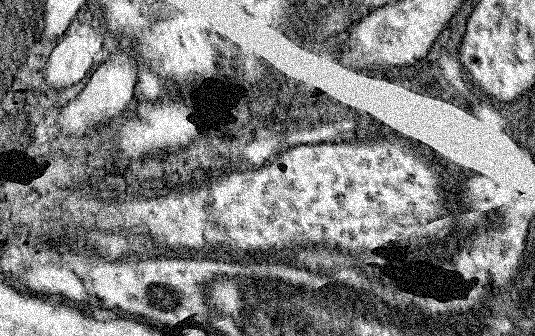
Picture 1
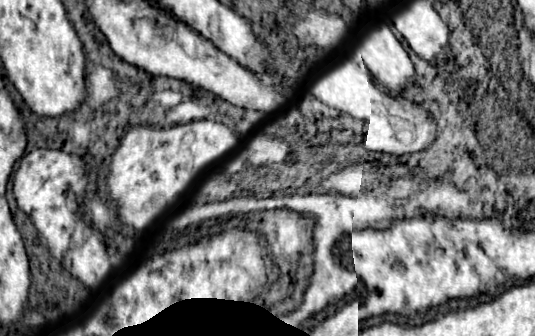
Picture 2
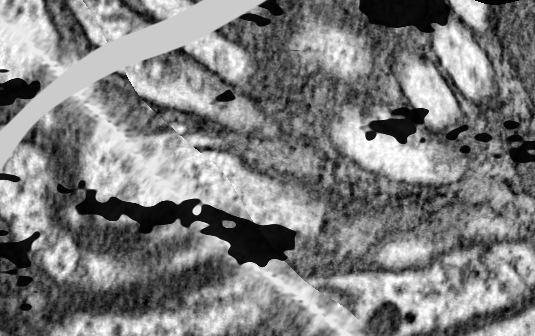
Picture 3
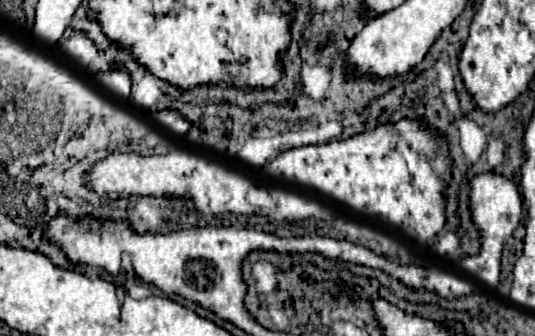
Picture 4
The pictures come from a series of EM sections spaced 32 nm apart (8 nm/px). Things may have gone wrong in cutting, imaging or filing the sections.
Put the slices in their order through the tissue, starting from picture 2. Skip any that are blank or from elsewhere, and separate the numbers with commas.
2, 3, 1, 4

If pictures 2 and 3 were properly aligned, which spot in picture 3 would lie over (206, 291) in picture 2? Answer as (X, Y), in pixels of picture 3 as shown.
(219, 326)

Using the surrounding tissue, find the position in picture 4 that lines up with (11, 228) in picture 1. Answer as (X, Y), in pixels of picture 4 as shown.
(51, 194)

